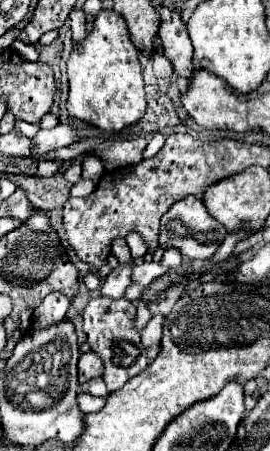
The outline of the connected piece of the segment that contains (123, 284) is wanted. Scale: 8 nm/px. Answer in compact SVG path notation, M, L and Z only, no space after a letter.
M134 261L132 263L120 263L118 267L114 267L110 271L110 275L104 279L100 293L112 299L120 299L126 291L126 287L130 285L132 279L132 269L134 269Z

